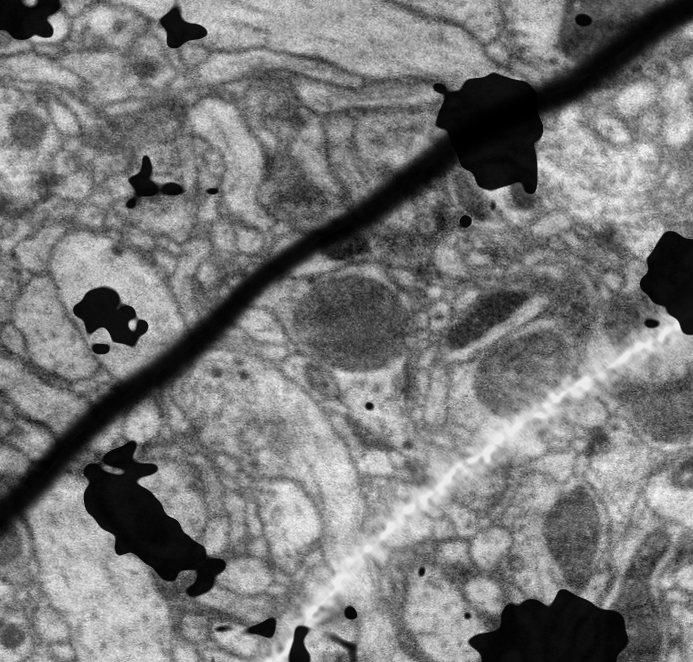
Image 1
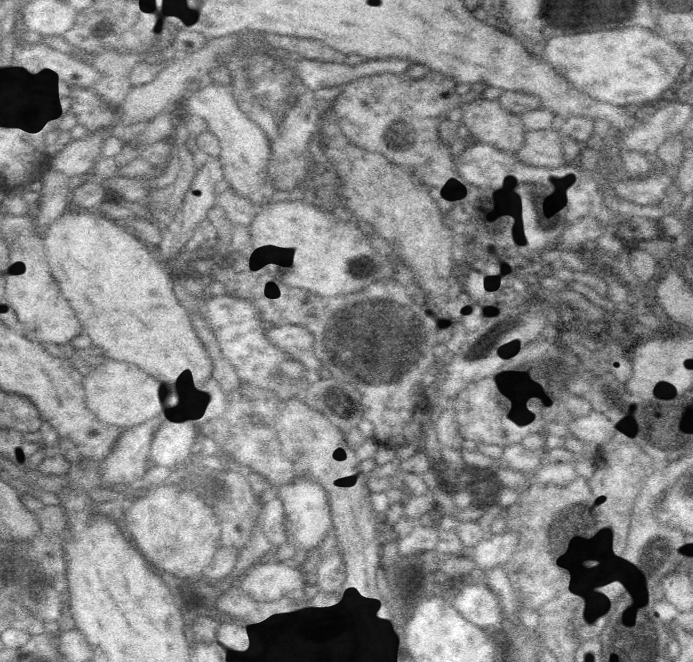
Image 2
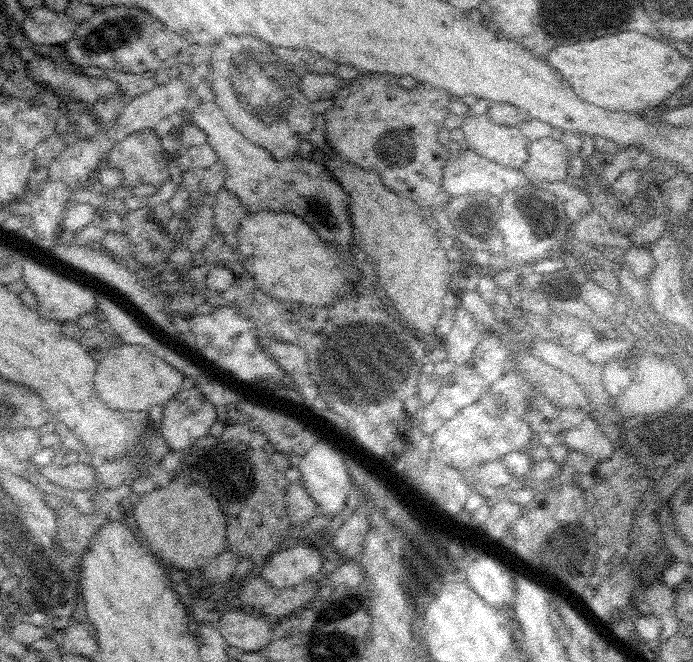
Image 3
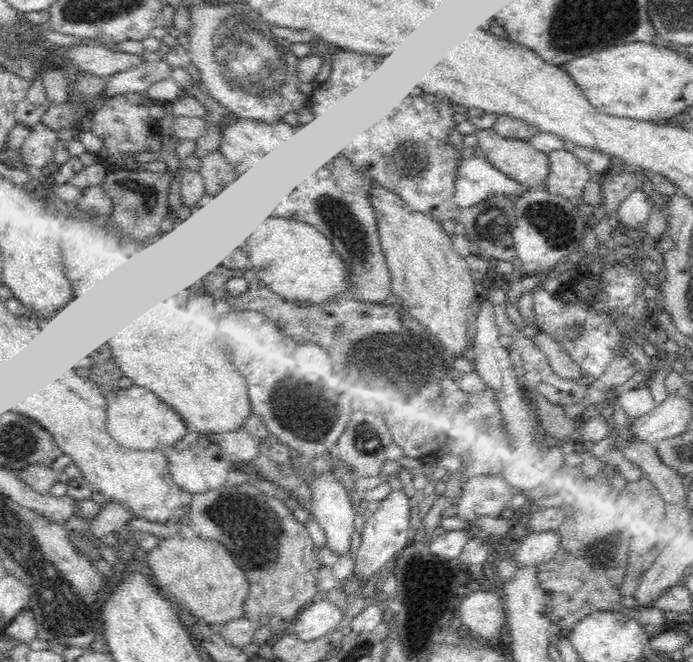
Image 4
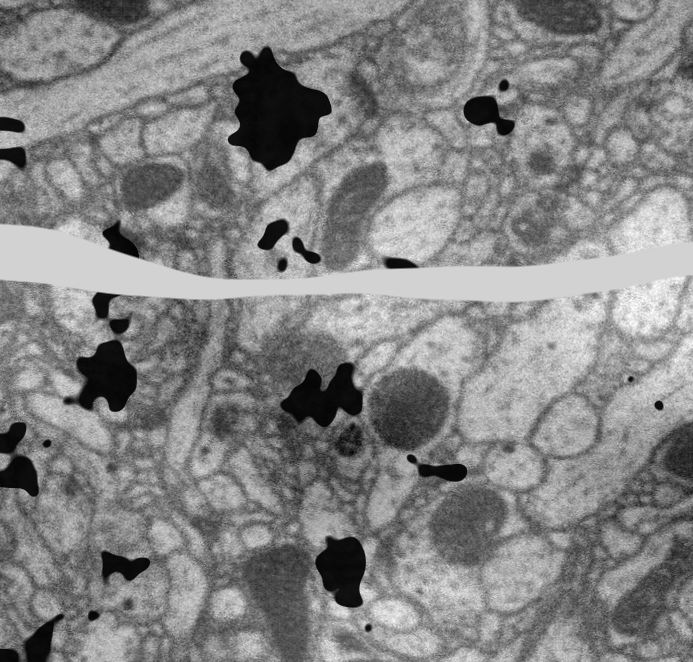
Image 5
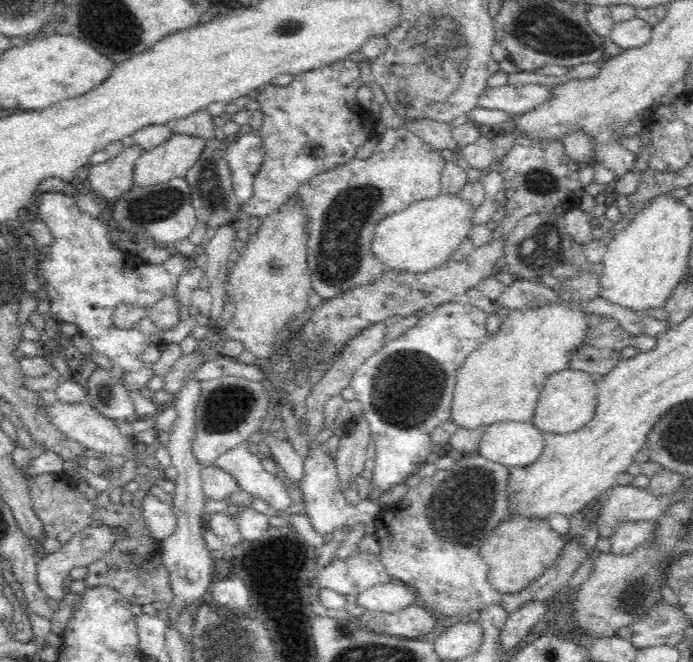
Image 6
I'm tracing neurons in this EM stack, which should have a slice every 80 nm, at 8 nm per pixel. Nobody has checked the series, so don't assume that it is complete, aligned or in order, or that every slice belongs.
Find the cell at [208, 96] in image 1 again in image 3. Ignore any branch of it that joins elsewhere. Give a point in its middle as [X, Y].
[299, 185]

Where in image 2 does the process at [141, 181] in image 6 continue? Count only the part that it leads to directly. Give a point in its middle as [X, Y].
[489, 123]

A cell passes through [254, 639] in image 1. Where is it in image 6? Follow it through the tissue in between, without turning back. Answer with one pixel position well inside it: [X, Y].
[462, 638]

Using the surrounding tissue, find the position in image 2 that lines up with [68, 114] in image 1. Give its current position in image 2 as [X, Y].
[65, 97]

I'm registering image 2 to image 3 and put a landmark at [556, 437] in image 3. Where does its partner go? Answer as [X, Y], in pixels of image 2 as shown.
[565, 424]

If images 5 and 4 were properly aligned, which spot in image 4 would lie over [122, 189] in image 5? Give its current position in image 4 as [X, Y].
[577, 230]

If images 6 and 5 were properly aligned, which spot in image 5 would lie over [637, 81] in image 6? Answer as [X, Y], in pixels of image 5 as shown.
[637, 58]

